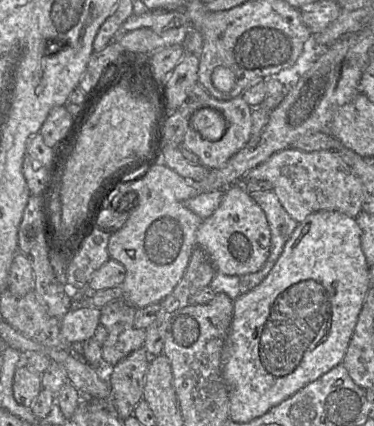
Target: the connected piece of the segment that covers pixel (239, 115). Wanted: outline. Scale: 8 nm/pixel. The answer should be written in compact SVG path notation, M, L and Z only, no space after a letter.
M209 95L205 101L201 102L188 101L187 99L187 101L172 114L179 111L181 116L187 120L188 126L189 116L191 116L191 114L197 109L207 107L218 110L225 118L226 130L223 136L217 141L209 141L204 139L198 132L189 126L189 129L187 128L185 131L181 145L197 155L200 159L201 165L208 169L217 169L224 166L226 162L249 141L252 128L252 107L247 104L242 95L230 100L218 100Z

